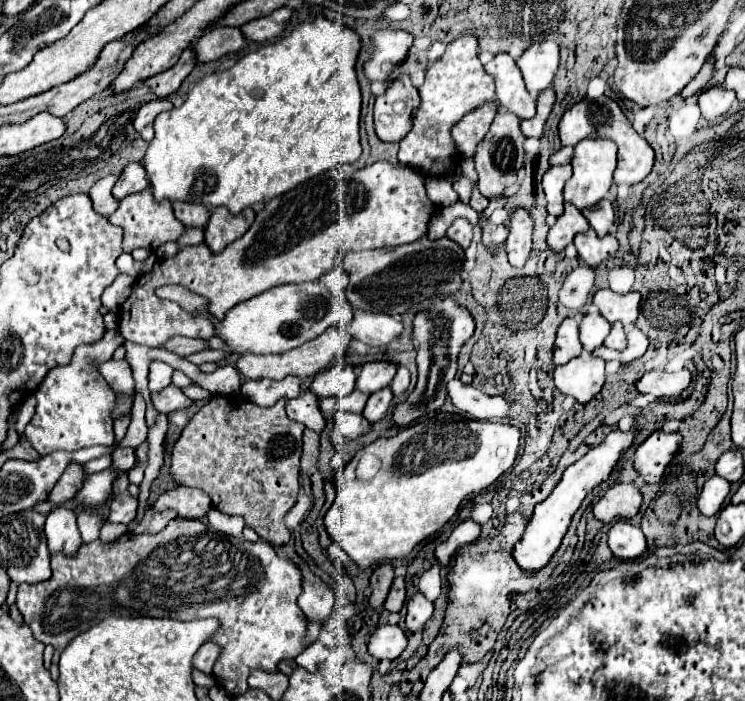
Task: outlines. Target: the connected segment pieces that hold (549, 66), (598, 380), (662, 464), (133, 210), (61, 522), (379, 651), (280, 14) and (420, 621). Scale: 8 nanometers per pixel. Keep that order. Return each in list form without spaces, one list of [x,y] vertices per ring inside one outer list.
[[[556,42],[532,44],[516,64],[522,70],[526,90],[532,96],[538,96],[546,88],[552,88],[552,80],[560,66],[560,48]]]
[[[580,354],[554,370],[556,388],[562,394],[574,396],[580,404],[590,402],[602,390],[604,380],[604,360],[592,354]]]
[[[656,430],[652,432],[634,454],[634,468],[644,476],[646,482],[656,484],[664,476],[666,466],[676,456],[682,446],[682,436],[678,432]]]
[[[146,188],[144,192],[138,192],[138,194],[130,194],[126,196],[118,210],[108,218],[112,224],[120,226],[124,230],[124,240],[122,240],[122,246],[124,246],[124,252],[134,252],[136,248],[146,248],[146,250],[156,250],[158,246],[166,244],[166,242],[178,242],[178,238],[184,234],[184,224],[176,220],[174,216],[174,210],[172,210],[172,202],[168,200],[162,200],[162,202],[156,202],[152,192],[152,188]]]
[[[64,506],[54,508],[46,516],[43,532],[48,538],[48,548],[52,552],[74,554],[82,544],[82,538],[76,526],[76,514]]]
[[[386,624],[386,626],[380,626],[372,634],[372,638],[368,642],[368,652],[378,660],[384,660],[384,658],[396,660],[402,654],[402,650],[406,648],[406,642],[408,642],[408,638],[400,626]]]
[[[286,6],[284,8],[278,8],[272,14],[268,14],[266,18],[256,18],[256,20],[244,24],[242,26],[242,32],[252,42],[274,40],[274,38],[278,38],[286,30],[286,26],[288,26],[288,22],[292,18],[292,12],[294,10],[292,8],[286,8]]]
[[[416,594],[408,600],[408,614],[406,614],[406,628],[410,632],[422,632],[424,624],[430,620],[432,616],[432,602],[428,602],[424,598],[424,594]]]

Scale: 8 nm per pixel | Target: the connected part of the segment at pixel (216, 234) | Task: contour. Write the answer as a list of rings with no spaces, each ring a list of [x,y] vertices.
[[[216,208],[210,216],[210,222],[208,222],[206,232],[204,232],[206,244],[210,246],[210,250],[214,254],[218,254],[228,244],[242,238],[248,232],[248,228],[252,226],[254,216],[256,216],[256,212],[252,208],[242,210],[238,216],[230,214],[226,208]]]

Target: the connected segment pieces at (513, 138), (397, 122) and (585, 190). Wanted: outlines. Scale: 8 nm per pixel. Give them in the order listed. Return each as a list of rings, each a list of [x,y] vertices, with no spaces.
[[[508,110],[496,114],[488,134],[478,142],[474,154],[474,168],[478,172],[478,190],[488,198],[500,198],[510,186],[518,182],[518,170],[524,162],[524,134],[520,132],[520,118]]]
[[[400,74],[392,80],[386,92],[376,96],[374,104],[374,128],[378,138],[382,142],[400,142],[410,130],[418,104],[420,96],[408,74]]]
[[[582,140],[574,148],[572,158],[572,178],[564,186],[564,200],[574,204],[578,210],[592,208],[602,198],[606,198],[612,186],[612,174],[616,170],[616,144],[612,140]]]

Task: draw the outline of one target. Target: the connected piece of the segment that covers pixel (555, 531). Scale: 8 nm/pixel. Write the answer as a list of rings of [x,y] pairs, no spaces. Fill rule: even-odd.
[[[630,428],[630,430],[626,430],[626,432],[622,432],[622,430],[612,430],[612,432],[606,434],[606,438],[604,438],[602,444],[590,448],[590,450],[586,452],[586,456],[582,456],[578,462],[570,464],[570,466],[564,470],[564,474],[562,474],[560,482],[556,484],[556,488],[552,490],[552,494],[550,494],[544,502],[540,502],[540,504],[536,506],[534,516],[532,516],[532,520],[528,522],[522,540],[514,546],[514,560],[518,562],[520,568],[532,572],[532,570],[538,570],[538,568],[542,568],[542,566],[546,566],[546,564],[550,562],[552,554],[558,550],[560,540],[564,538],[564,534],[566,534],[566,530],[568,530],[568,526],[570,526],[570,520],[572,520],[572,516],[576,514],[576,510],[580,508],[582,500],[584,500],[584,498],[588,496],[588,492],[592,492],[598,484],[602,484],[604,480],[608,480],[610,472],[614,470],[614,466],[618,464],[618,460],[622,458],[622,454],[632,446],[632,442],[634,442],[634,438],[636,438],[638,434],[640,434],[640,428]]]

